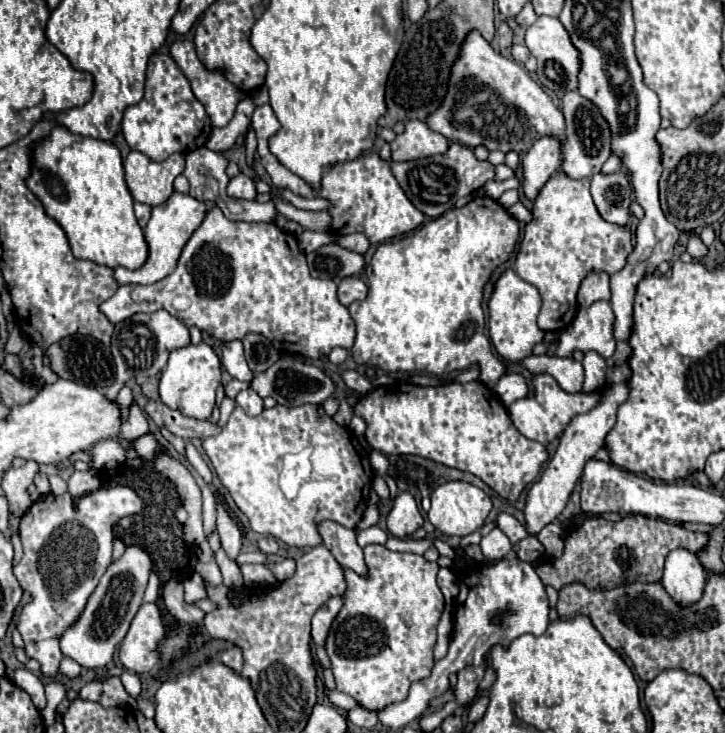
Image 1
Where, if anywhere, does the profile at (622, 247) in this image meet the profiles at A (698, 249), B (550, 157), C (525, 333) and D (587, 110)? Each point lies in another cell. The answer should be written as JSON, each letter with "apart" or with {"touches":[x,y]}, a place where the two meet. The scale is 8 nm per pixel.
{"A":"apart","B":{"touches":[545,183]},"C":{"touches":[539,295]},"D":{"touches":[572,178]}}

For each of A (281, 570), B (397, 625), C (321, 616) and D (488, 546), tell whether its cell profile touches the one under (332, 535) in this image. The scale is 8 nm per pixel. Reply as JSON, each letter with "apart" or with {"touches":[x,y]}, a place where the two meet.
{"A":"apart","B":{"touches":[356,571]},"C":"apart","D":"apart"}

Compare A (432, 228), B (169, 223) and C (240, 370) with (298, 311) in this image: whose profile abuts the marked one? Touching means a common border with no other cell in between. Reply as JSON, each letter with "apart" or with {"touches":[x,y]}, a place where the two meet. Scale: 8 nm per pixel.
{"A":{"touches":[354,327]},"B":{"touches":[176,263]},"C":{"touches":[232,340]}}

